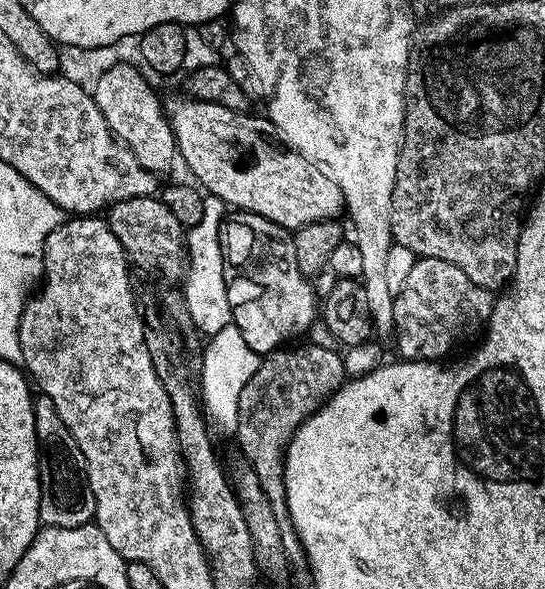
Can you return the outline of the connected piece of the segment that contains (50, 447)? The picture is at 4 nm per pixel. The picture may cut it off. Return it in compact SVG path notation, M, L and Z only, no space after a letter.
M40 393L33 401L33 420L39 441L39 521L44 527L77 528L86 526L95 517L95 497L91 485L87 483L87 465L85 456L81 456L81 448L77 448L77 440L65 428L65 420L61 420L61 412L57 412L57 404L49 400L49 396Z

